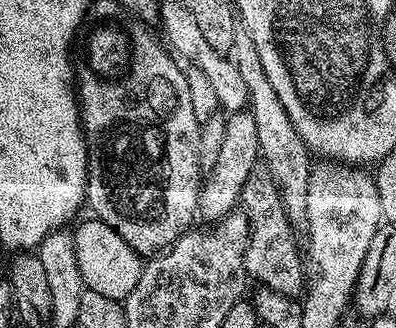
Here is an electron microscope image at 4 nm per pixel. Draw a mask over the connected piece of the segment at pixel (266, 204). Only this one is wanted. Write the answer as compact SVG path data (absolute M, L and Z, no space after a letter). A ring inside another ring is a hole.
M262 162L256 163L250 170L250 178L246 178L246 186L242 186L240 195L242 211L248 218L248 245L244 255L244 271L257 281L257 285L274 290L278 294L299 297L306 288L306 268L300 265L302 248L296 245L294 225L288 219L284 203L280 200L280 190L268 167Z

